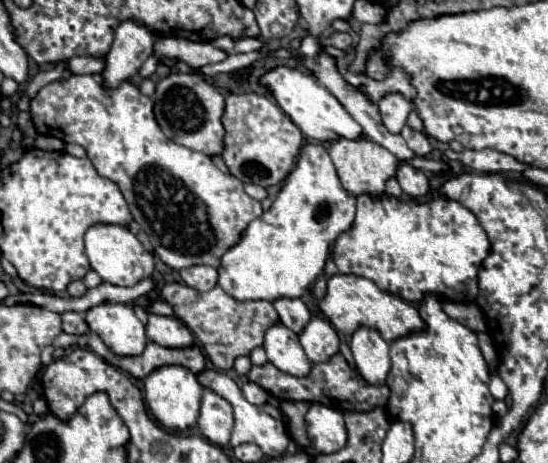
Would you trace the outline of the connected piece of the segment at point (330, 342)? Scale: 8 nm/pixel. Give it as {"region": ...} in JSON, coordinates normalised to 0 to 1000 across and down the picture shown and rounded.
{"region":[[[569,687],[562,704],[547,721],[547,743],[566,773],[566,782],[599,782],[609,765],[617,765],[620,730],[606,700],[595,687]]]}

